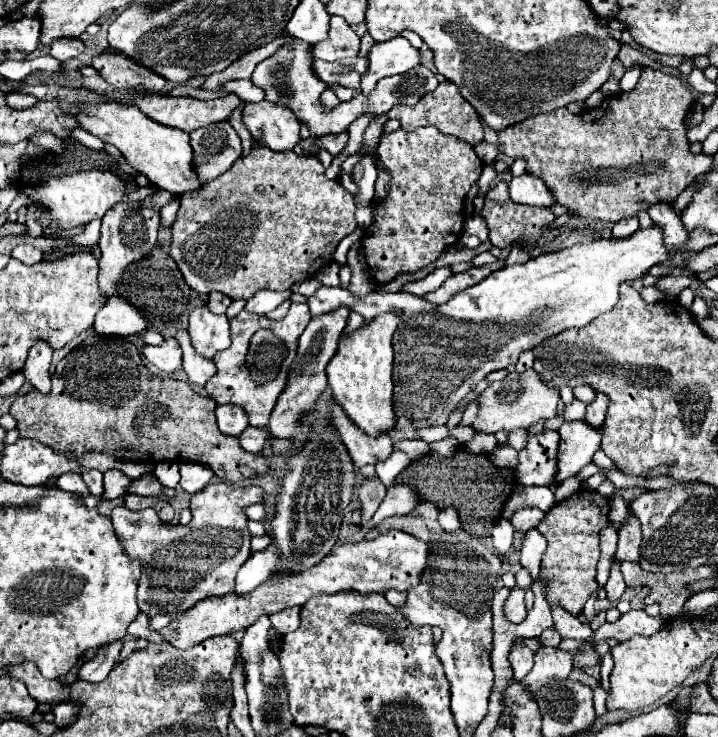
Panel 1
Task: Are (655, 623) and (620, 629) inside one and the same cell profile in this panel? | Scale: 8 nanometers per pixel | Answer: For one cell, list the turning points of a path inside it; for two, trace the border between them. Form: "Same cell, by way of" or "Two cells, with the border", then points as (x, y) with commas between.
Same cell, by way of (637, 617)

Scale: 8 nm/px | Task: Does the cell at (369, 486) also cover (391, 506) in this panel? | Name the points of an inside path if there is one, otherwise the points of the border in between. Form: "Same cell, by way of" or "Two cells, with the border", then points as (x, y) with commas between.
Two cells, with the border (370, 526), (371, 517), (376, 513), (376, 510), (378, 510), (380, 504), (382, 504), (384, 498), (386, 497), (387, 488)

